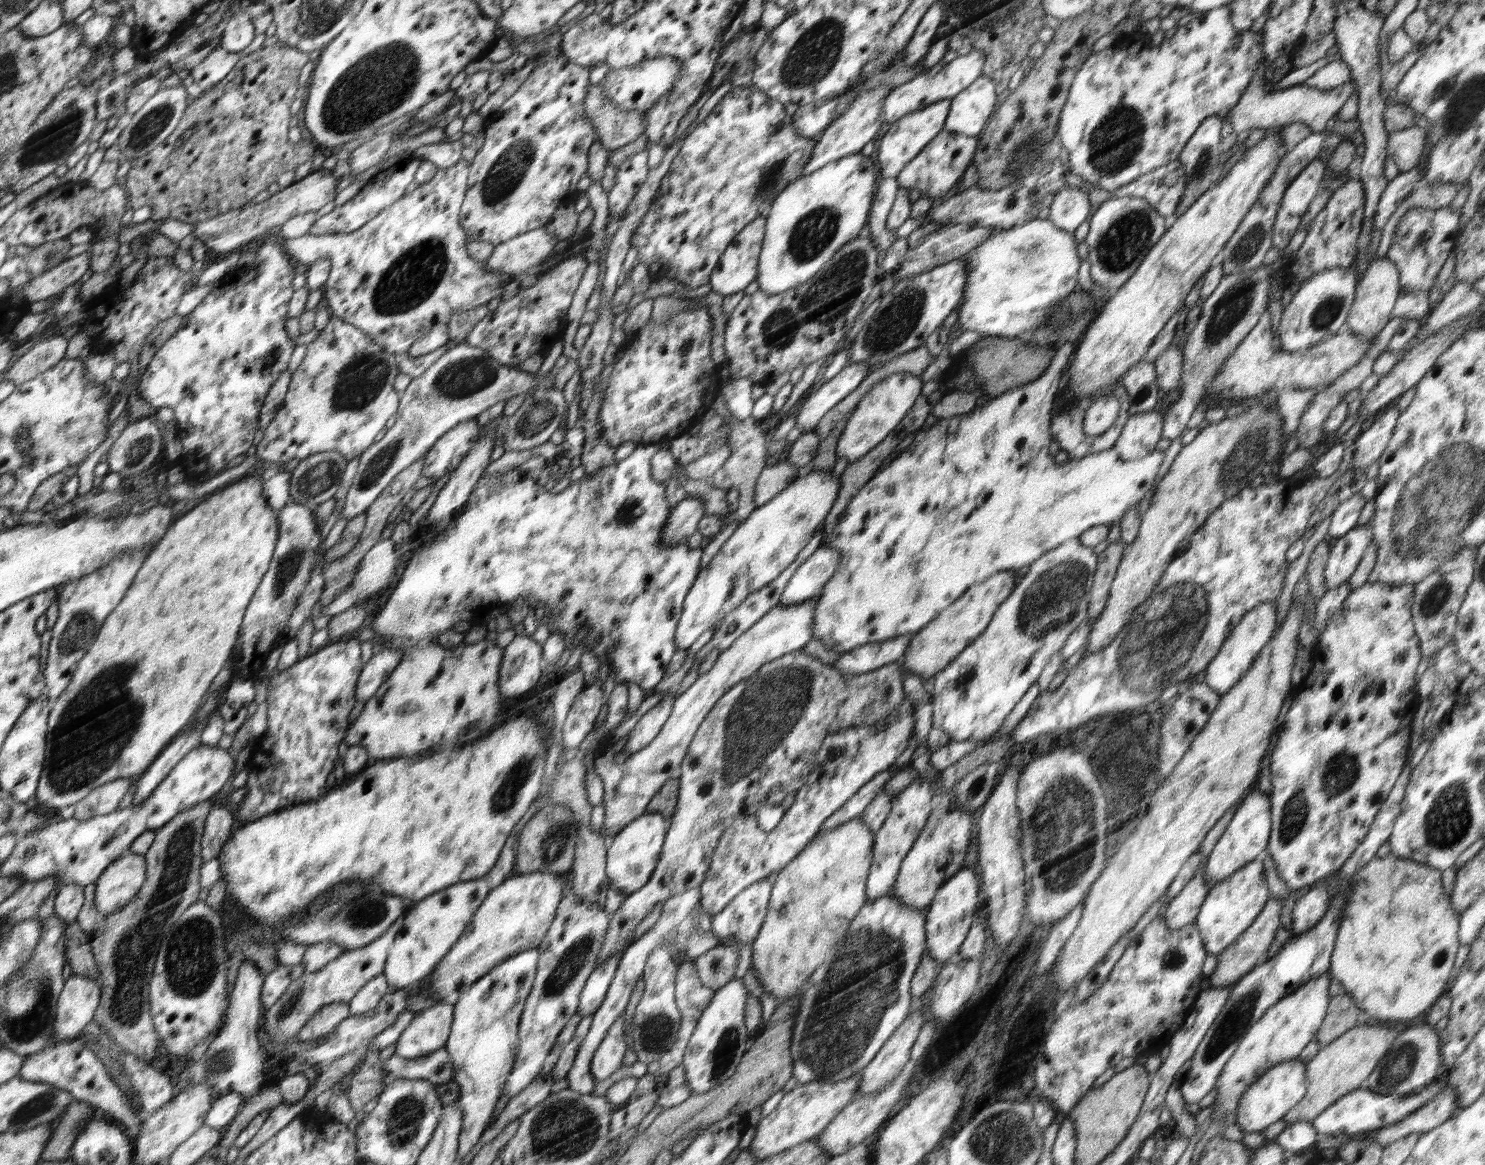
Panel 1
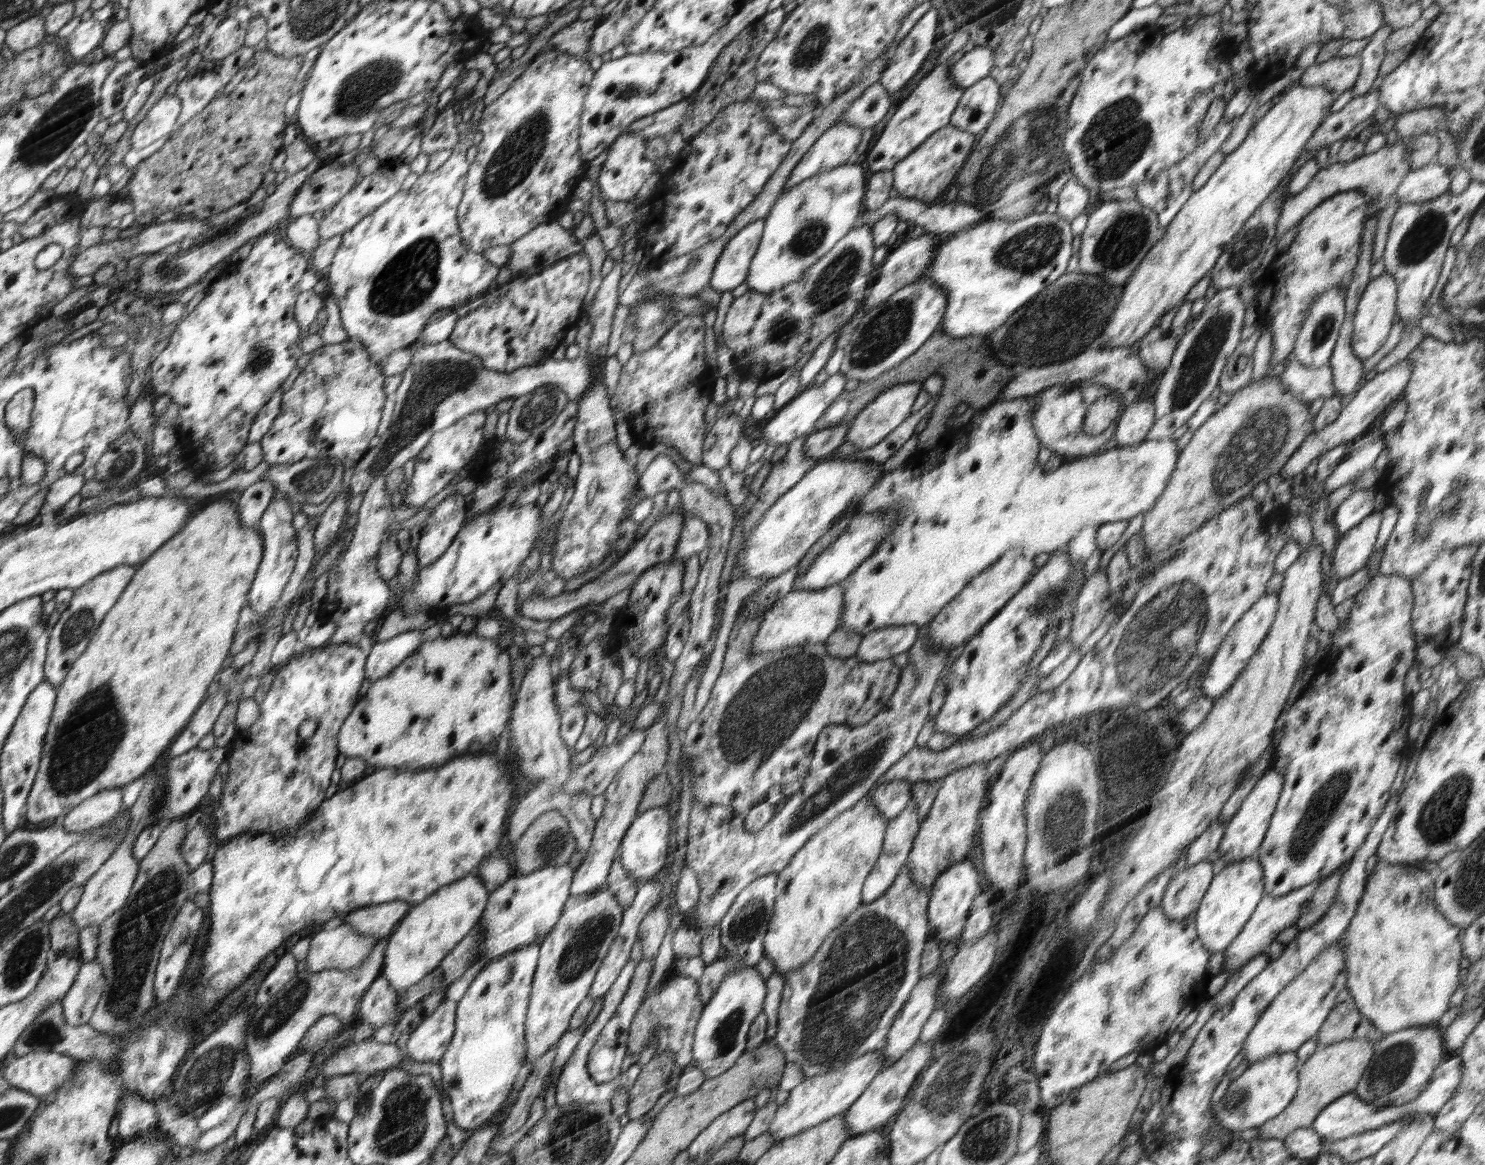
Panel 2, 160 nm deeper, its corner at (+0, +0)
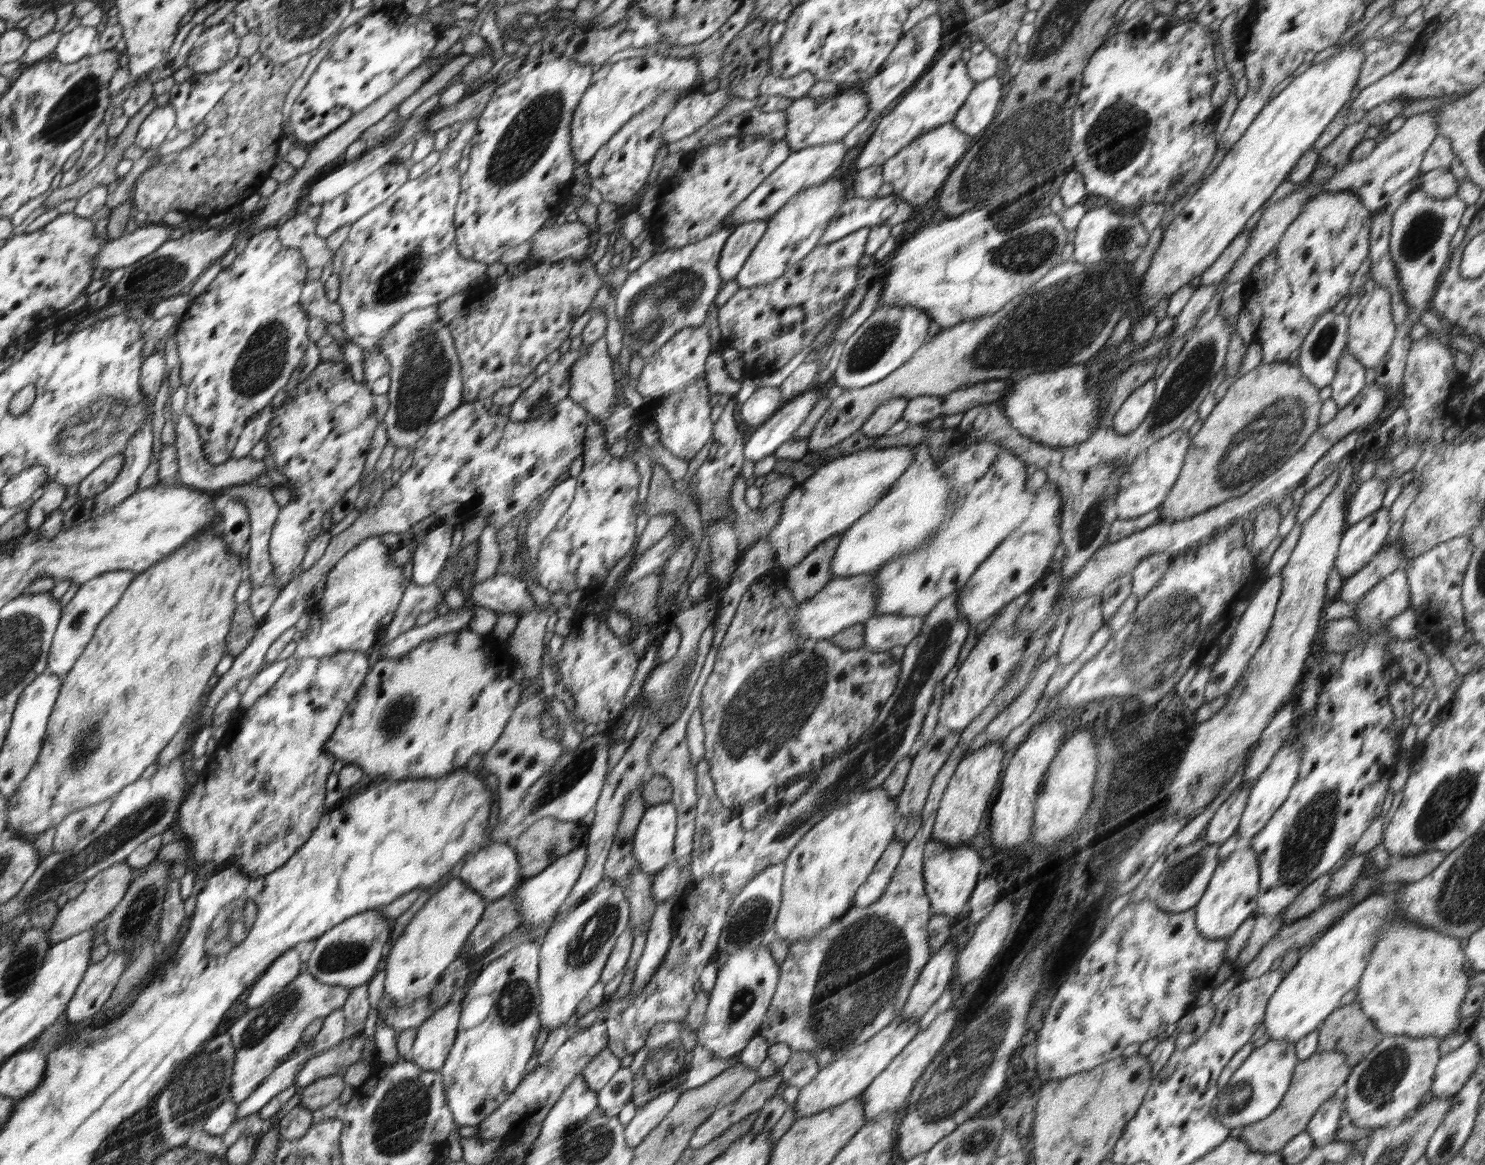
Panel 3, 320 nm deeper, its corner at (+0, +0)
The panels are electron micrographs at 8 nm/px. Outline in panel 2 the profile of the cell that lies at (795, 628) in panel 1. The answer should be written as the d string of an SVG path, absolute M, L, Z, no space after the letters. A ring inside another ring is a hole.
M840 583L833 584L825 589L790 591L764 612L762 626L757 630L748 654L770 654L770 652L776 652L776 650L784 650L798 645L822 645L839 628L842 609L843 586Z

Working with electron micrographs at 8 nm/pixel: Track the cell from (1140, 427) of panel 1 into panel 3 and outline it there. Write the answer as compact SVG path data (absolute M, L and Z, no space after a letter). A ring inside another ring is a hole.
M1149 379L1124 401L1110 425L1120 435L1130 434L1146 419L1155 400L1155 379Z

